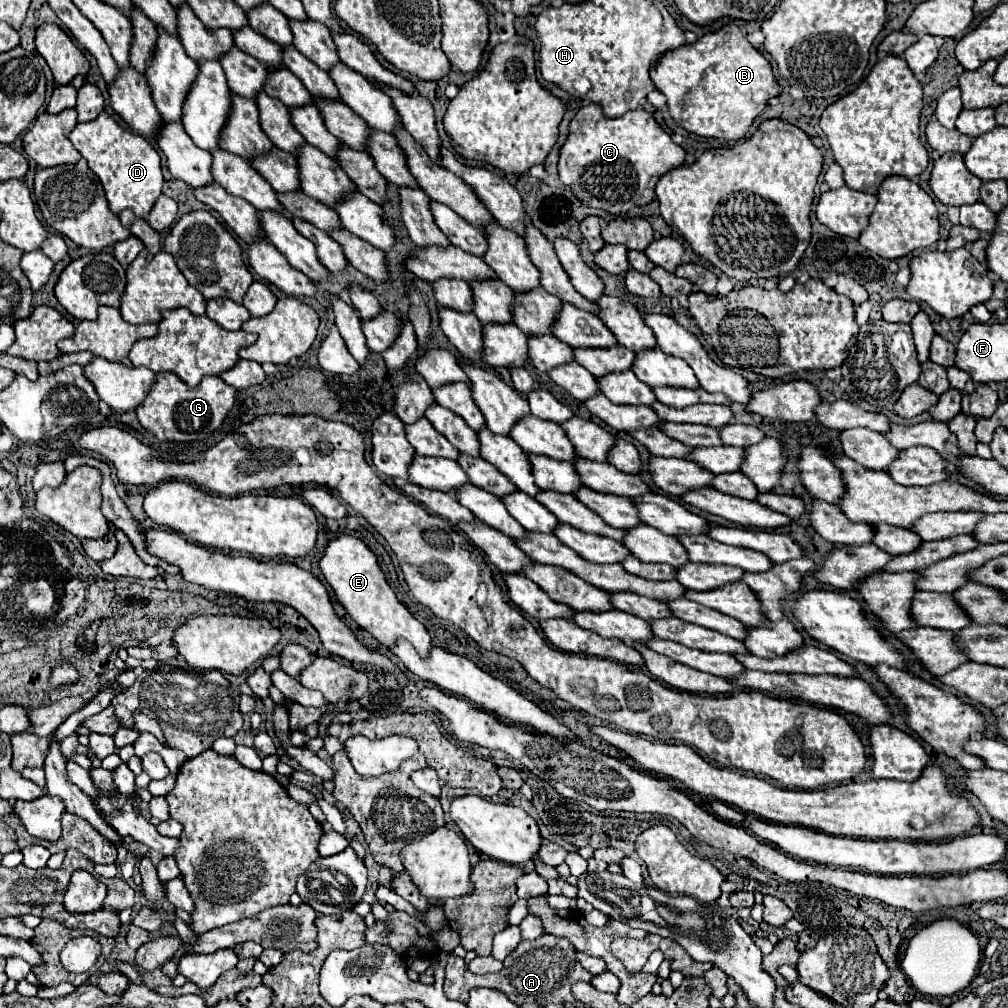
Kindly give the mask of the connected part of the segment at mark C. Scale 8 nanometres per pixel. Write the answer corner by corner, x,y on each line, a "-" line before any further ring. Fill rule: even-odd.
589,103
577,111
577,115
569,123
569,135
563,147
559,149
559,179
563,185
573,189
573,195
589,205
603,211
609,211
613,215
627,213
631,207
643,207
651,203
655,195
655,183
659,177
685,163
685,151
679,147
669,133
661,129
661,125
655,121
655,117
645,109
633,109
625,113
623,117
605,117
601,107
595,103

